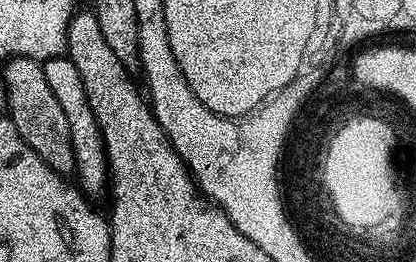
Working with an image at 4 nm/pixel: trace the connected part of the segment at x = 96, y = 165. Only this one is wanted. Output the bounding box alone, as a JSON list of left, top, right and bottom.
[42,55,109,194]

